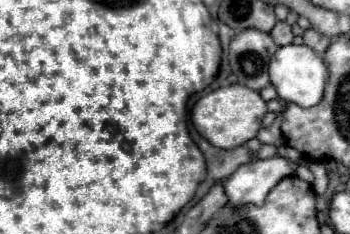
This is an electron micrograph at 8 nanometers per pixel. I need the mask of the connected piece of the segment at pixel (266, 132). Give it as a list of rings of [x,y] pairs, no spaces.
[[[281,113],[277,115],[277,119],[273,121],[271,127],[267,129],[261,129],[257,133],[257,139],[261,143],[269,143],[269,145],[281,145],[283,143],[283,135],[281,135]]]

